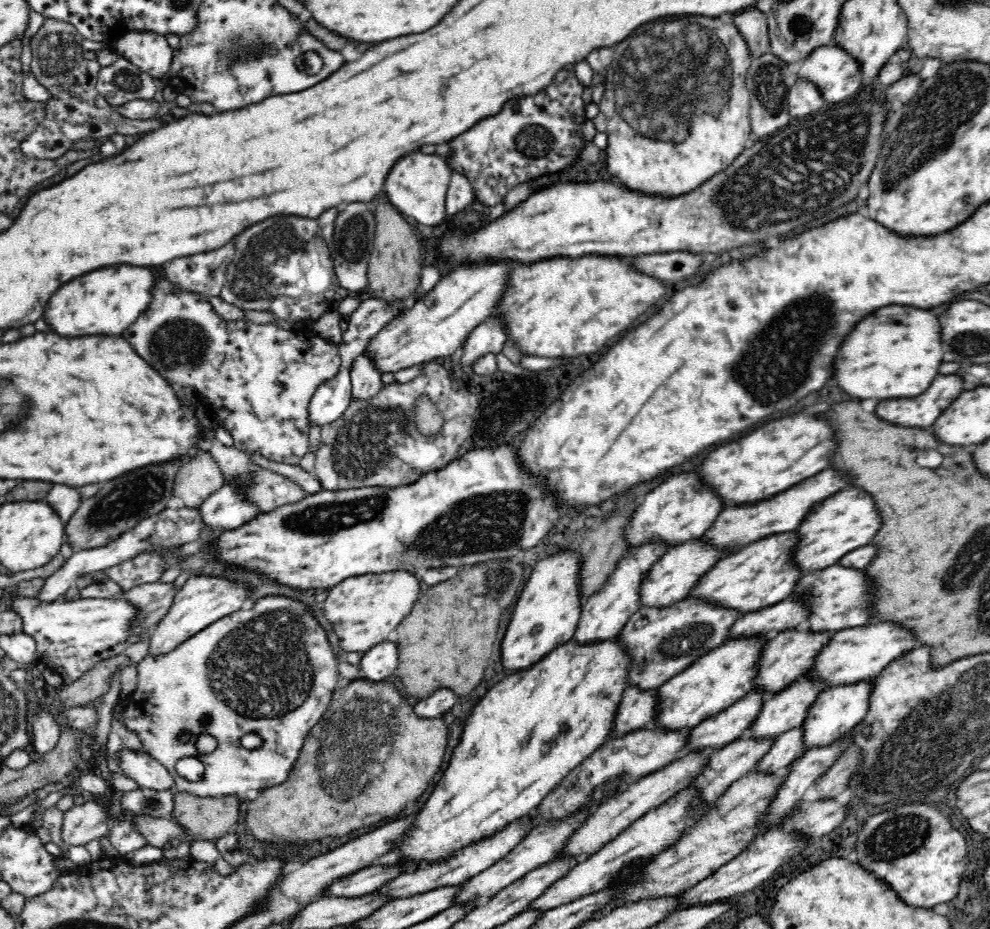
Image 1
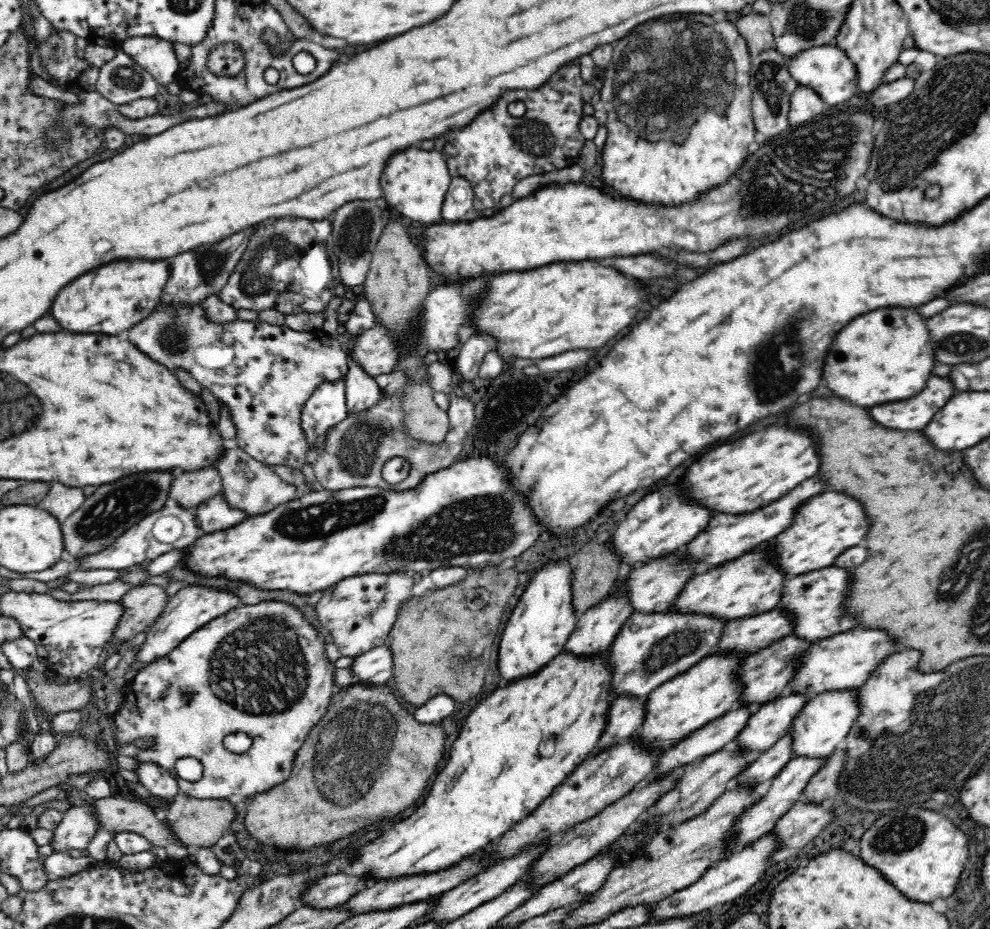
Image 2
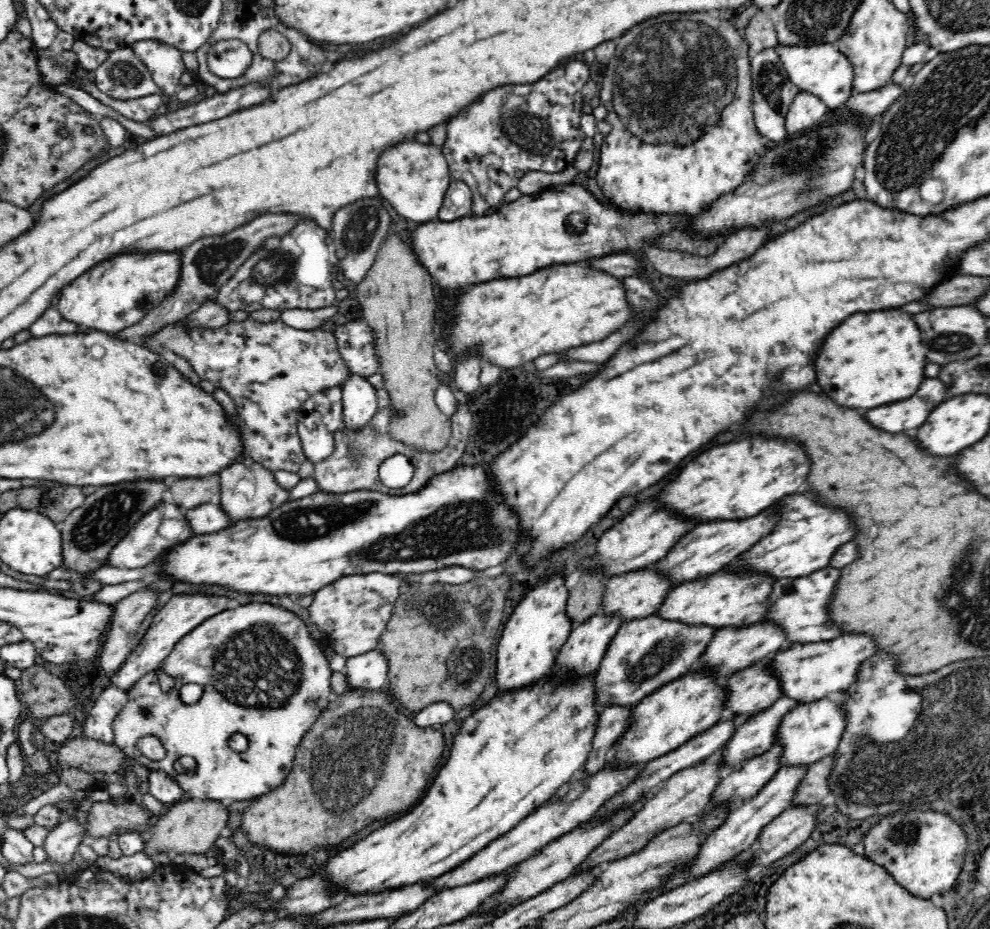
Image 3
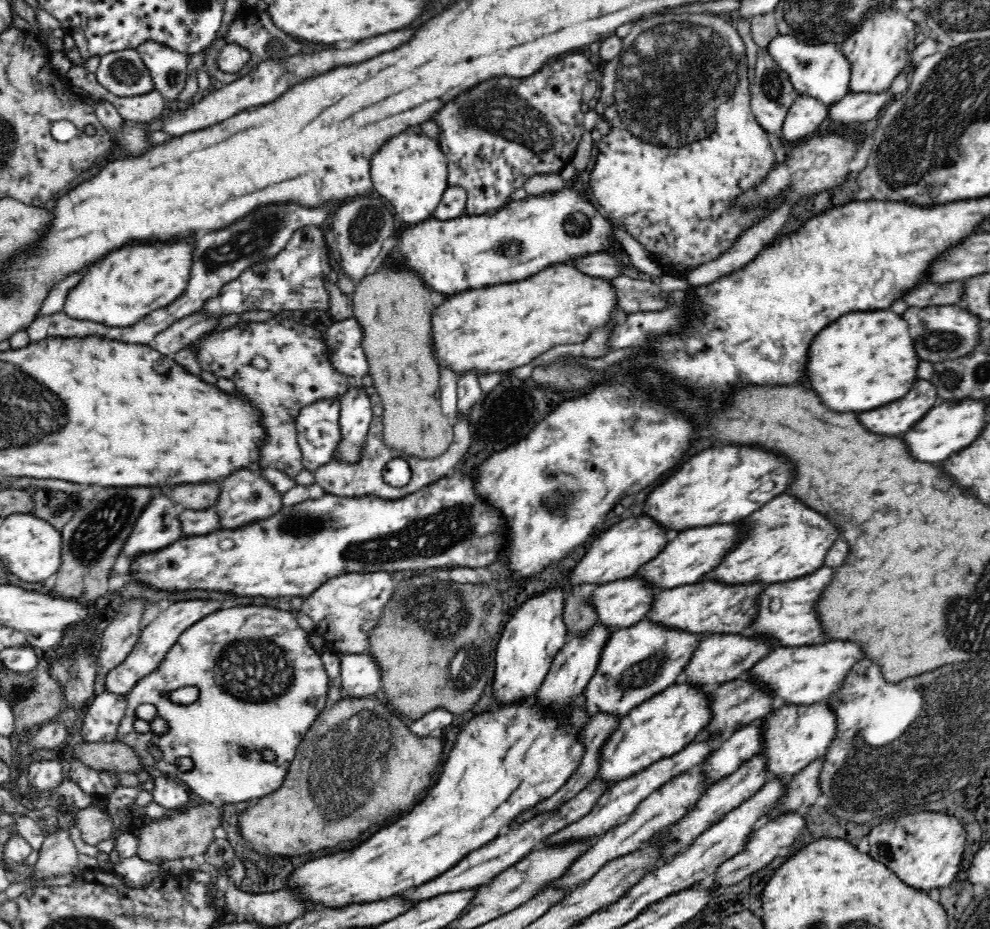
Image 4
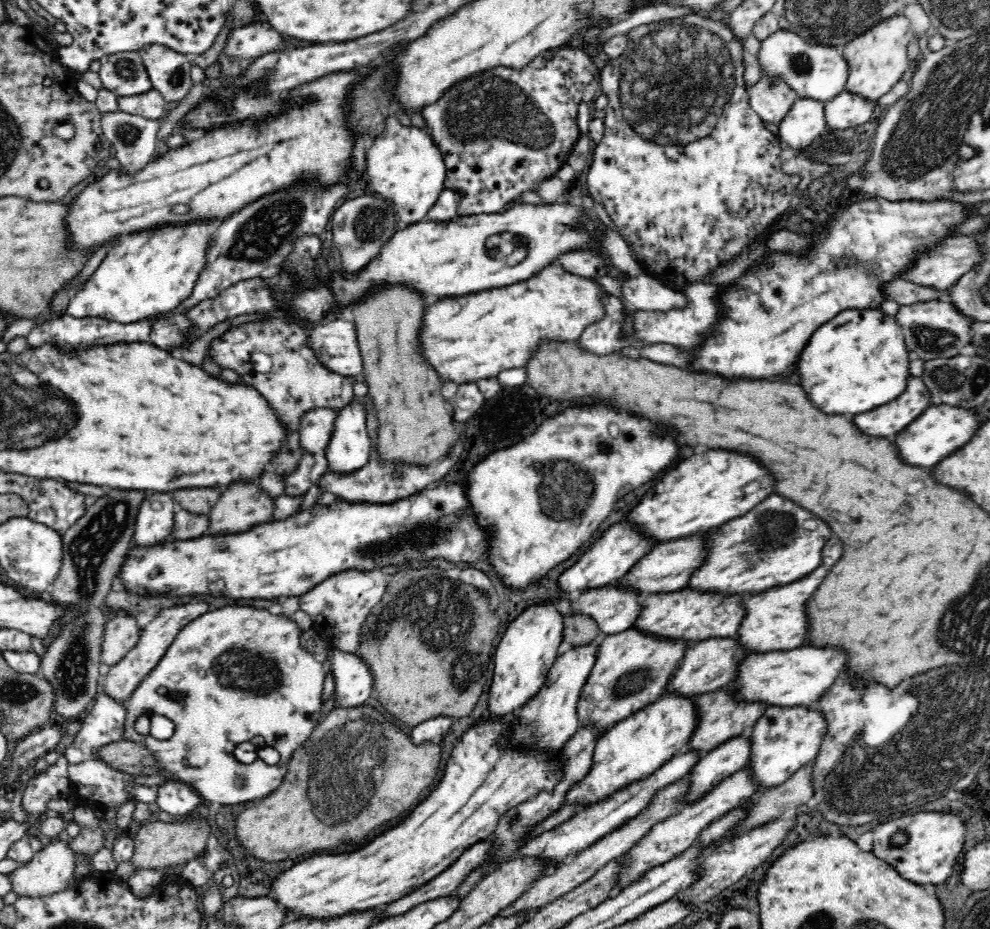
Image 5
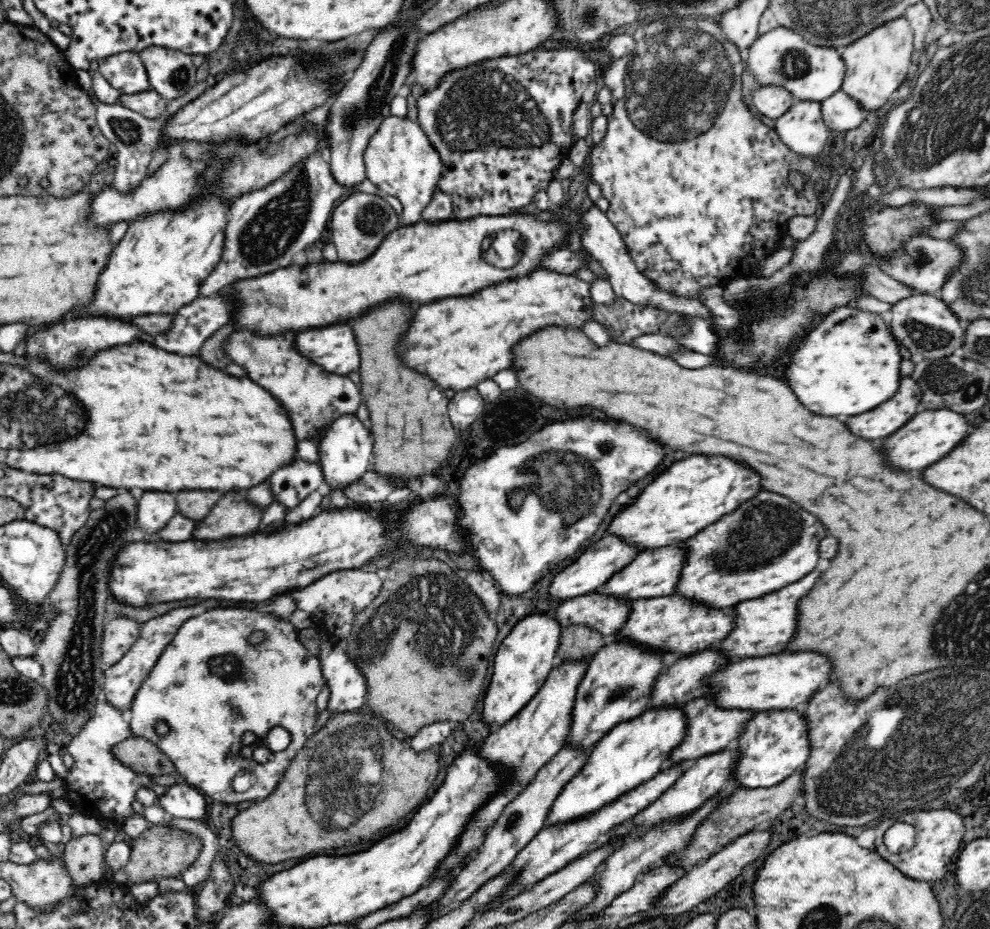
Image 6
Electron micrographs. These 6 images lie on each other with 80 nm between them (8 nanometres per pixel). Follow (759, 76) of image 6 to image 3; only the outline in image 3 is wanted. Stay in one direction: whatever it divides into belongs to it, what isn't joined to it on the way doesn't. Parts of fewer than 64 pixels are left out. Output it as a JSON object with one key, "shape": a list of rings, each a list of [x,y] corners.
{"shape":[[[835,43],[817,44],[814,46],[793,46],[777,44],[781,61],[788,73],[789,80],[800,91],[816,95],[826,106],[838,108],[854,94],[854,76],[852,63],[849,58],[840,52]]]}

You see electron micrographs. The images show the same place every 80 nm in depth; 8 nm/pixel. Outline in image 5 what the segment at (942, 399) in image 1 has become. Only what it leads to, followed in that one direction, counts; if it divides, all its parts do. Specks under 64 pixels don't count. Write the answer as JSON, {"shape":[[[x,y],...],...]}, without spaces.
{"shape":[[[910,377],[906,392],[896,400],[872,410],[858,414],[854,424],[870,436],[890,436],[904,430],[910,422],[914,422],[920,412],[924,412],[931,404],[930,392],[920,377]]]}

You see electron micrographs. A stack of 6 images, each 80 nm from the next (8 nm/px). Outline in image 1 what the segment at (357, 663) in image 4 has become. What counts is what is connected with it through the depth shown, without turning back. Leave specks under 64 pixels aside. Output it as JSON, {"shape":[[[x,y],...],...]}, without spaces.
{"shape":[[[384,641],[373,646],[361,659],[360,668],[364,677],[378,681],[395,676],[399,665],[399,649],[397,642]]]}

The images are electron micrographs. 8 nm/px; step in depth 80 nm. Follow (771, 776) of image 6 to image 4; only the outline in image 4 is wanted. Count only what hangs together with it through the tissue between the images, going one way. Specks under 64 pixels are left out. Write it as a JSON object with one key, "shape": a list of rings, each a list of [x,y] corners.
{"shape":[[[828,702],[812,705],[778,706],[765,718],[765,743],[768,772],[775,776],[793,776],[829,751],[837,733],[837,716]]]}

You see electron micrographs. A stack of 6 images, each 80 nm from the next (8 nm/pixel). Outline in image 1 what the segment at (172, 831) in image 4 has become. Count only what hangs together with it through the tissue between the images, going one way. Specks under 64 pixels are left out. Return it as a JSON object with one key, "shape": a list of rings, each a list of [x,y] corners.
{"shape":[[[174,791],[173,818],[191,835],[192,841],[217,838],[234,830],[238,820],[240,799],[236,794],[226,796],[196,796]]]}

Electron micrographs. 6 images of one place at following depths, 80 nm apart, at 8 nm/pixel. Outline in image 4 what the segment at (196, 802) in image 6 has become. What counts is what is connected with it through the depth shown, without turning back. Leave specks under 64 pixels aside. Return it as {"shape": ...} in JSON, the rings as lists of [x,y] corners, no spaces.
{"shape":[[[151,773],[153,801],[167,808],[168,813],[182,810],[190,802],[188,788],[182,782],[164,774]]]}

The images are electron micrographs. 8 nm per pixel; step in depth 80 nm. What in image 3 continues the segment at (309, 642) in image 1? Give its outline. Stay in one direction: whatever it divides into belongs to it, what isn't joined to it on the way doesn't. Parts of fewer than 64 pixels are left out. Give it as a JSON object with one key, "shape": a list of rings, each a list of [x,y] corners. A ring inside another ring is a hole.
{"shape":[[[252,602],[236,610],[224,610],[211,616],[183,636],[156,670],[150,670],[128,688],[128,703],[112,722],[113,744],[118,745],[130,759],[141,762],[148,769],[157,768],[167,772],[194,799],[218,800],[230,804],[235,800],[252,800],[256,796],[268,794],[286,780],[292,770],[298,745],[333,701],[330,661],[320,649],[320,636],[314,635],[314,640],[310,634],[306,624],[296,614],[262,602]],[[158,672],[174,678],[176,684],[170,692],[162,692]],[[184,684],[202,686],[202,698],[196,704],[182,702],[179,694]],[[238,732],[249,740],[250,746],[246,752],[234,752],[226,744],[226,740]],[[142,736],[157,736],[165,748],[164,758],[153,760],[140,752],[136,742]],[[180,756],[192,756],[196,760],[197,771],[194,776],[176,772],[174,762]]]}

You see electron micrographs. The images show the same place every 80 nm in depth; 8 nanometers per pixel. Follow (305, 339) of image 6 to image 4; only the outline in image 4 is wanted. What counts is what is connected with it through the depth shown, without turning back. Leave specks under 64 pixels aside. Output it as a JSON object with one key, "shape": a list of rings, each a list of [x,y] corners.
{"shape":[[[358,319],[328,322],[324,333],[334,368],[353,380],[369,374],[369,360],[363,347],[364,329]]]}

